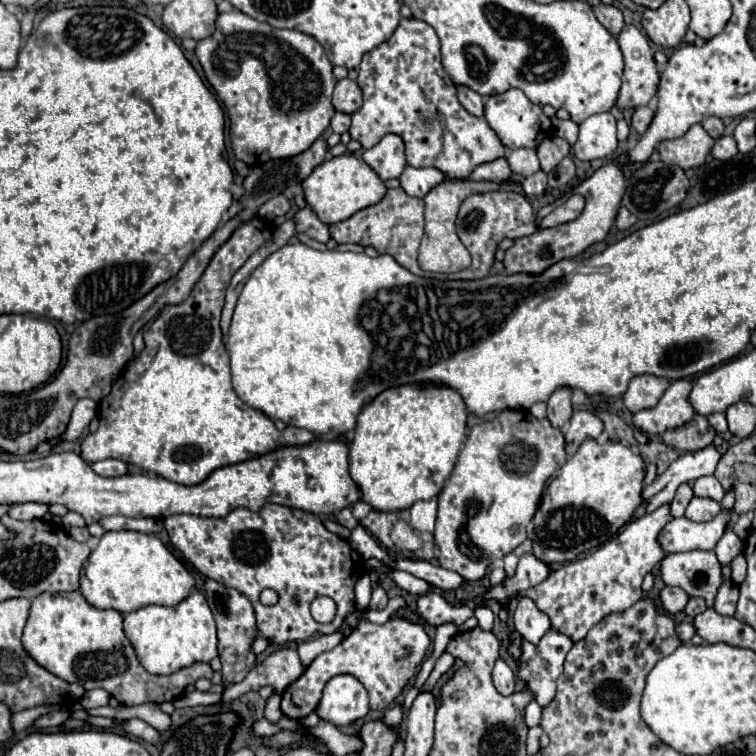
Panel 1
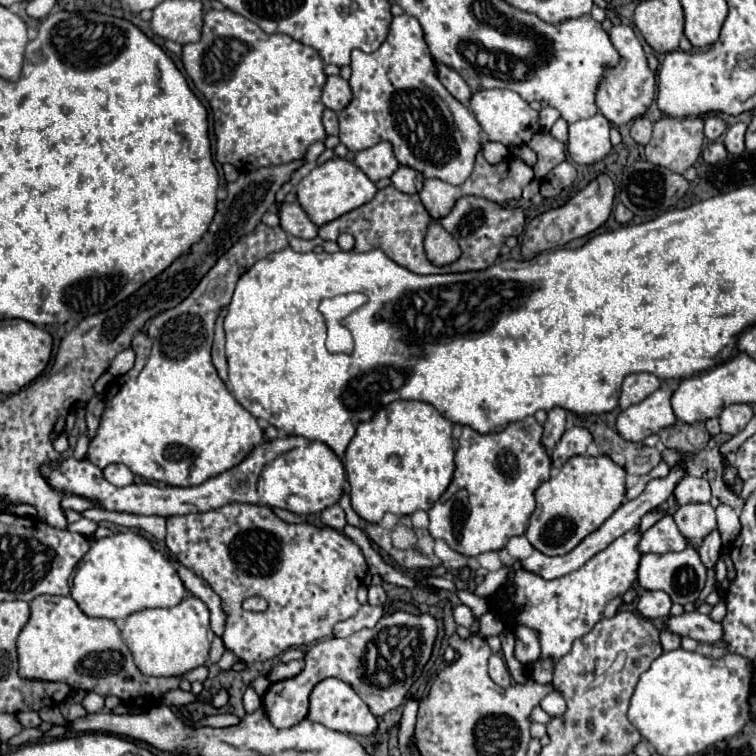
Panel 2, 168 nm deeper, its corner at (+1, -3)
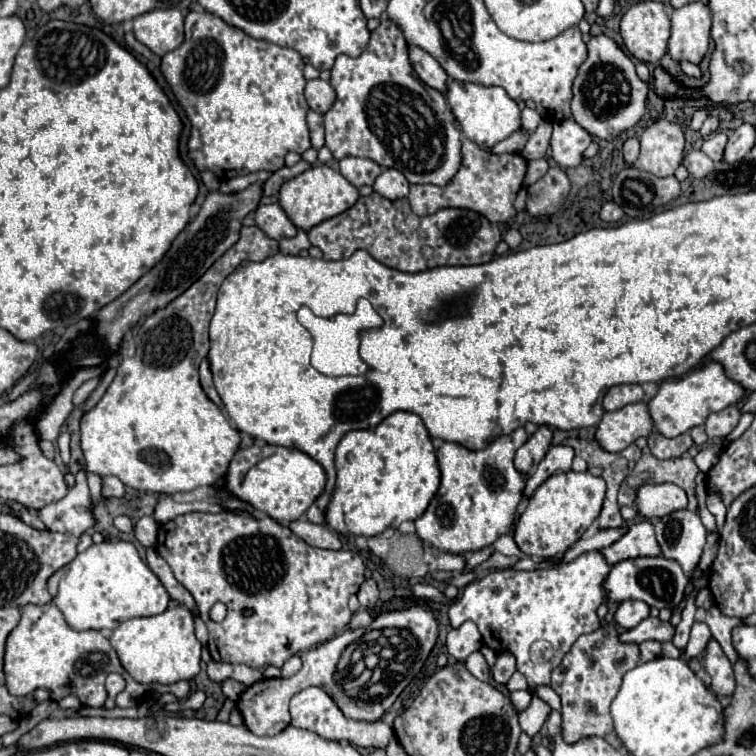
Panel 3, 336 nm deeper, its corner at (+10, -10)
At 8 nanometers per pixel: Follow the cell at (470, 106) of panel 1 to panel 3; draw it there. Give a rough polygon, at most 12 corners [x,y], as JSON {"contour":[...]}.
{"contour":[[410,45],[408,57],[418,79],[442,93],[448,75],[430,53]]}

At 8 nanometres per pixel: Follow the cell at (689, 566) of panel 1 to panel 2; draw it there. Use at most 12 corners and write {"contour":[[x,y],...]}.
{"contour":[[699,552],[643,554],[639,584],[675,604],[695,602],[707,566]]}

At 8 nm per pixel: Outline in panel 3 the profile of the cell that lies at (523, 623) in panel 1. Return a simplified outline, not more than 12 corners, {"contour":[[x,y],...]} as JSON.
{"contour":[[500,653],[492,667],[492,679],[498,685],[516,671],[516,659],[510,653]]}

